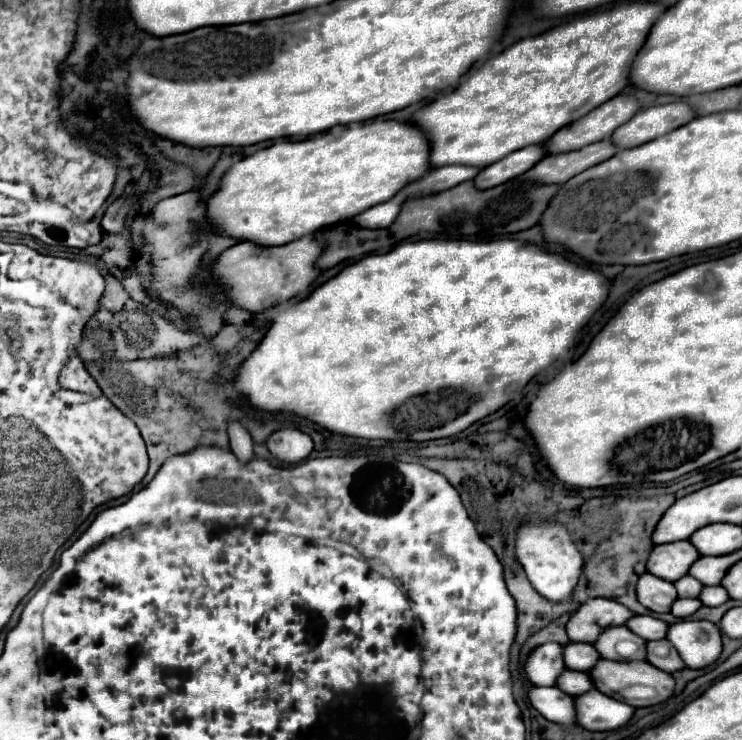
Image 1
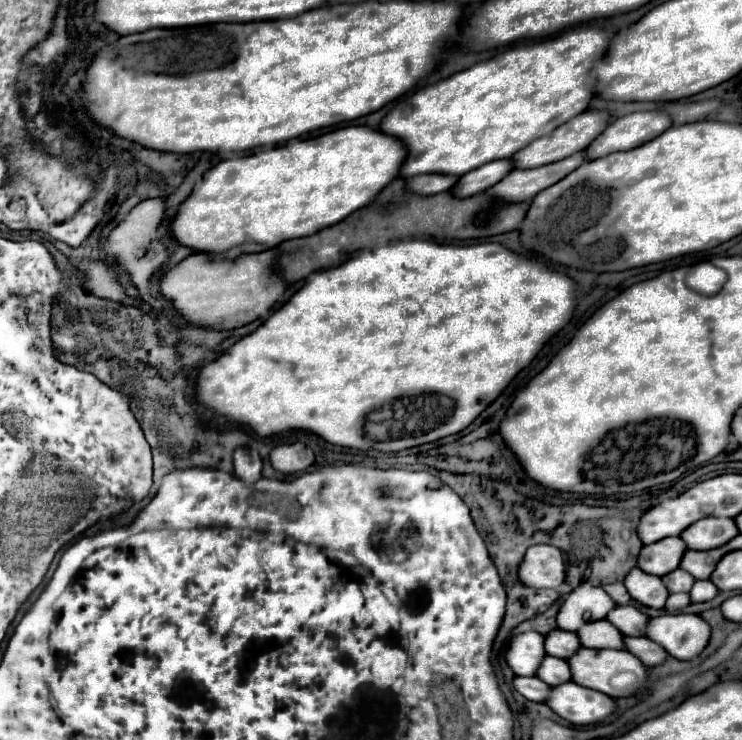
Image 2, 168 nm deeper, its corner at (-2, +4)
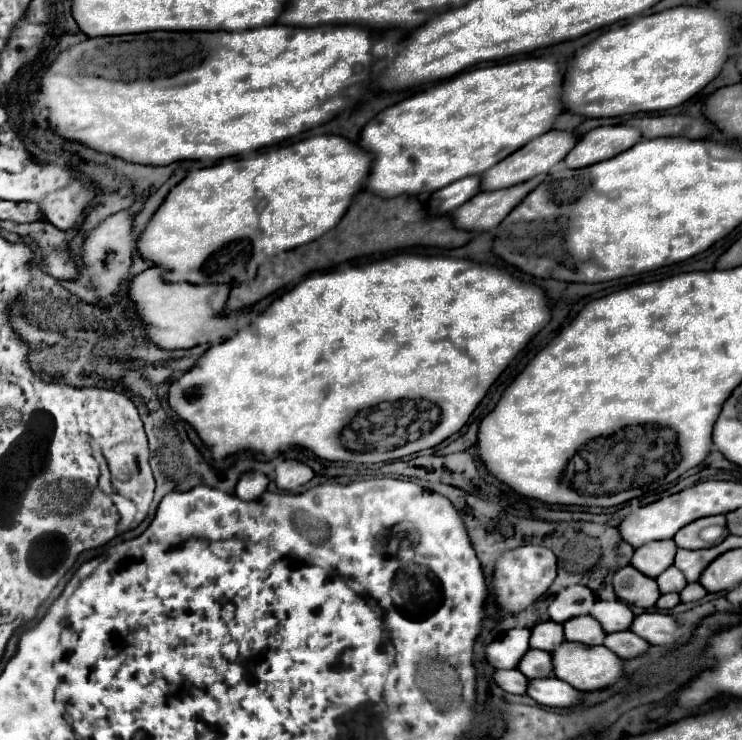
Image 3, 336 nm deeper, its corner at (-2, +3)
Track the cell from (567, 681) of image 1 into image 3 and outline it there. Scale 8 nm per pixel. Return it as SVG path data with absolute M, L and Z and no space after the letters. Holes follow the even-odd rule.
M530 650L530 654L526 654L522 658L522 662L518 664L518 670L528 678L550 678L554 672L554 664L550 662L550 654L546 654L544 650Z

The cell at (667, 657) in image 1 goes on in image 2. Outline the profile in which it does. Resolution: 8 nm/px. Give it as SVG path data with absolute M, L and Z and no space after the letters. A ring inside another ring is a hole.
M624 637L624 647L644 665L660 665L668 657L668 653L662 651L660 645L650 641L648 637Z

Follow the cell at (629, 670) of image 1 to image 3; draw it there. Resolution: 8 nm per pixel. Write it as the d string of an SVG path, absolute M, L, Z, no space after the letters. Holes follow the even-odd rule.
M564 642L558 650L552 652L552 660L554 660L554 676L582 692L604 690L624 674L624 660L618 658L606 646L582 646L576 642Z

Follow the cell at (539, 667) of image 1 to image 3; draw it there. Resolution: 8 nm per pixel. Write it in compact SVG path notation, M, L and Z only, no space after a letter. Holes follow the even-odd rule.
M514 628L486 648L486 658L494 668L506 668L506 670L518 668L518 660L522 660L524 654L530 650L528 640L530 630Z

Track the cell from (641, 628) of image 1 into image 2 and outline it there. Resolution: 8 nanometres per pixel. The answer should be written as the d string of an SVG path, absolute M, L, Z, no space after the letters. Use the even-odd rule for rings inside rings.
M616 605L608 615L606 619L622 633L622 635L632 635L632 637L638 637L638 635L644 635L646 631L646 621L648 617L638 611L636 607L632 605Z

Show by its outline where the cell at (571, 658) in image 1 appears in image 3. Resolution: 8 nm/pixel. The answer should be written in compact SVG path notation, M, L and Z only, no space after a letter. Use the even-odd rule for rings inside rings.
M540 622L532 628L532 638L530 638L530 646L560 646L564 642L564 634L562 634L562 624L558 622Z

